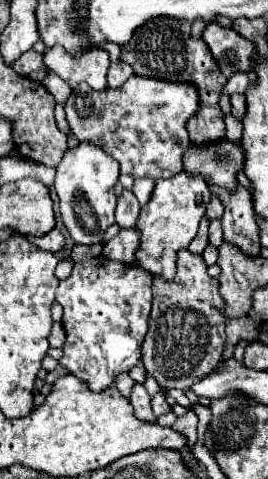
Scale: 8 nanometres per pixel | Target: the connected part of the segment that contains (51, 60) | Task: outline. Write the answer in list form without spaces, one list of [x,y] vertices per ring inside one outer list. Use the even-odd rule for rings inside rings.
[[[62,46],[46,48],[42,54],[44,66],[48,72],[58,74],[70,88],[76,88],[80,82],[88,82],[92,88],[106,88],[106,72],[110,66],[108,52],[102,48],[88,48],[78,58],[66,52]]]

